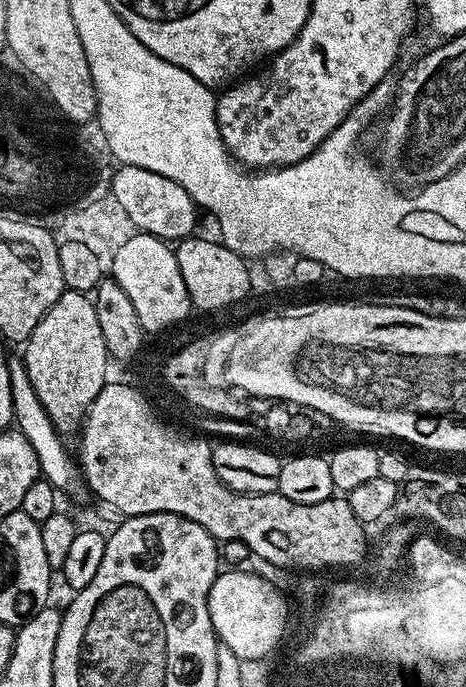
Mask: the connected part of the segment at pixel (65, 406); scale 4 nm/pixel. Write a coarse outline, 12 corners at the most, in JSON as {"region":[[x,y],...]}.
{"region":[[65,290],[22,359],[38,402],[75,433],[109,383],[93,297]]}

